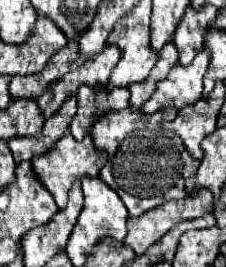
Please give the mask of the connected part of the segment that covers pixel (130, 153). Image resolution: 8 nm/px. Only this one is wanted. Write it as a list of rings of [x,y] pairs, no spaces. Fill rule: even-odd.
[[[124,109],[120,113],[106,113],[92,127],[94,147],[98,151],[108,153],[108,163],[100,169],[98,177],[110,189],[114,189],[120,195],[120,199],[124,201],[130,217],[138,217],[138,215],[142,215],[142,213],[158,207],[158,205],[164,205],[166,201],[182,201],[182,199],[186,199],[184,183],[186,183],[188,177],[192,177],[196,173],[198,161],[194,161],[190,157],[190,153],[182,145],[182,139],[174,131],[162,127],[164,121],[174,121],[176,113],[178,113],[176,109],[164,109],[164,111],[158,111],[154,115],[144,115],[144,113],[138,113],[136,109]]]

